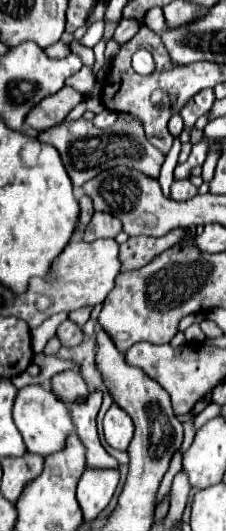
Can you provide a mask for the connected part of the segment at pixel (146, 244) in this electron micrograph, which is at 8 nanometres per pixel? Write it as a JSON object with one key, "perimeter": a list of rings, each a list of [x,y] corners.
{"perimeter":[[[176,228],[162,238],[148,238],[148,236],[128,238],[128,242],[124,242],[120,246],[122,270],[126,272],[126,270],[136,270],[136,268],[146,266],[152,258],[156,258],[158,254],[162,254],[164,250],[168,250],[170,246],[180,242],[184,238],[184,234],[186,234],[184,228]]]}

